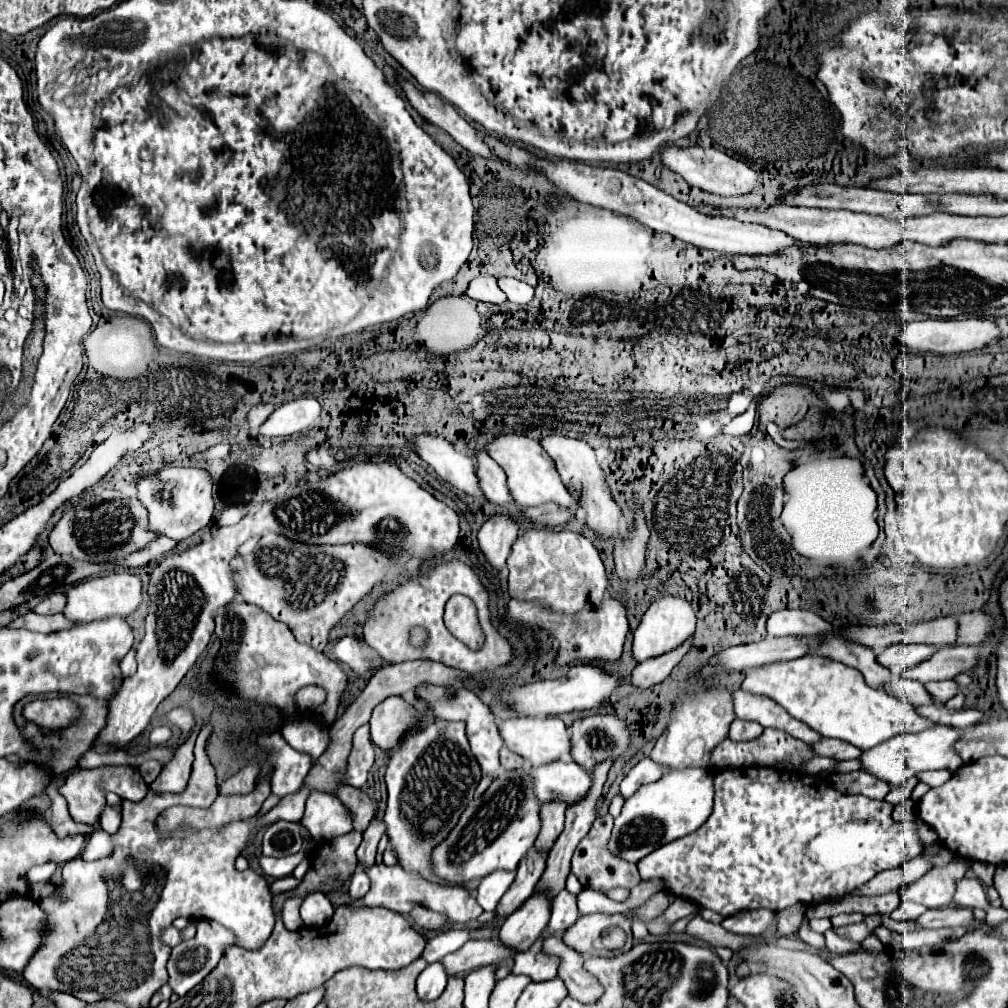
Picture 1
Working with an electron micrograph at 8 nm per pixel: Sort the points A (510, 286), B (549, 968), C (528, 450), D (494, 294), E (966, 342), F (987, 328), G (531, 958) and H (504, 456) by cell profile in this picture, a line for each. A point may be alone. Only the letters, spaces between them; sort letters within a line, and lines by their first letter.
A
B G
C H
D
E F

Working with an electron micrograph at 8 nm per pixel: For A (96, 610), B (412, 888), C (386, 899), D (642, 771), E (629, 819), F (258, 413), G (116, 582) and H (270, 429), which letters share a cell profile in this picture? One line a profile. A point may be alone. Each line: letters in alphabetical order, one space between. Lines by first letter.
A G
B C
D
E
F
H

